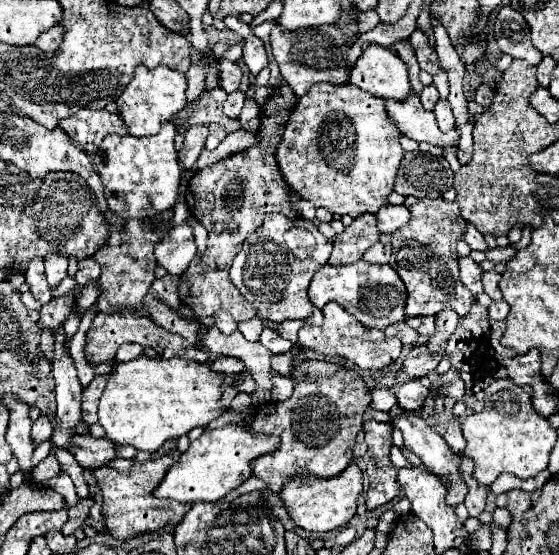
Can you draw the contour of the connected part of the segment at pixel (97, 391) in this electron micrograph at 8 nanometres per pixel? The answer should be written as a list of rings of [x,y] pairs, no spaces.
[[[108,373],[102,377],[94,377],[92,383],[82,391],[82,421],[88,425],[98,421],[96,405],[98,405],[98,399],[102,397],[106,381],[108,381]]]

